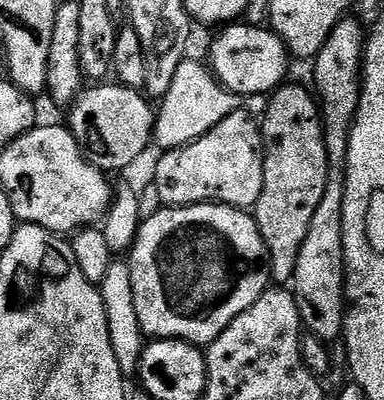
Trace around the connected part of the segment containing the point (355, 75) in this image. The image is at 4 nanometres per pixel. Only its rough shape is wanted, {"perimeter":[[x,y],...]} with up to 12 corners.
{"perimeter":[[339,21],[312,77],[326,195],[290,292],[325,343],[344,331],[342,203],[366,31]]}

